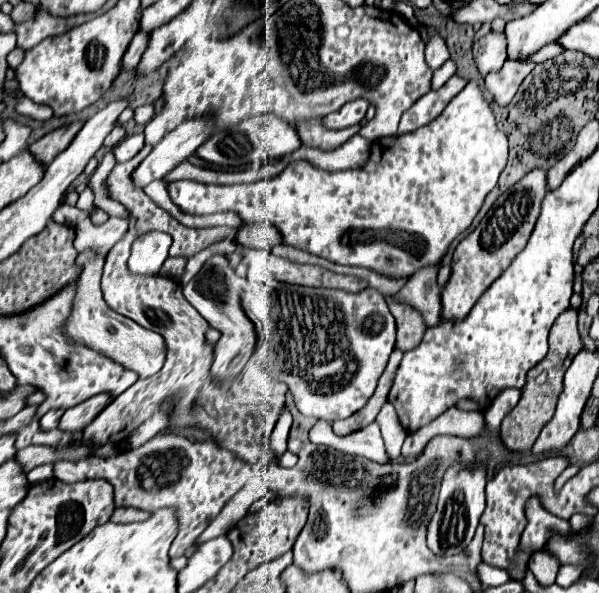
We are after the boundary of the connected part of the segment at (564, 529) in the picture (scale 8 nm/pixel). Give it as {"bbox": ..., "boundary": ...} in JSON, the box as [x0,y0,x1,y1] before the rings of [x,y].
{"bbox":[522,500,574,548],"boundary":[[[538,500],[528,502],[526,508],[528,514],[528,526],[522,534],[522,544],[530,548],[542,548],[548,540],[548,534],[574,534],[570,524],[566,520],[560,520],[552,514],[548,514]]]}

